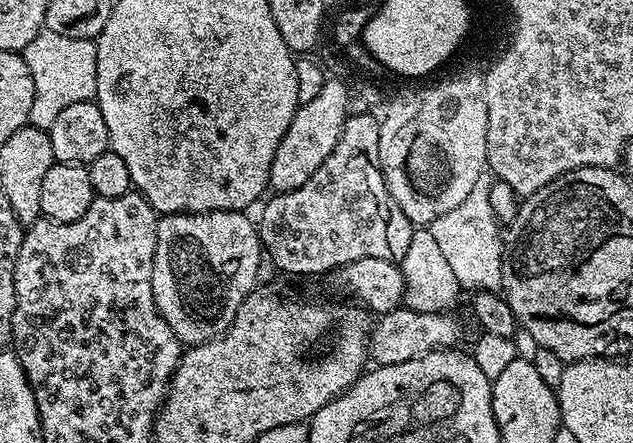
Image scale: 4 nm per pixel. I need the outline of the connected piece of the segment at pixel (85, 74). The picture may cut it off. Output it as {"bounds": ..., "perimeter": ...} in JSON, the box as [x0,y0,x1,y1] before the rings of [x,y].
{"bounds":[21,30,97,130],"perimeter":[[[41,30],[37,38],[33,38],[33,42],[29,42],[29,46],[23,48],[21,55],[29,66],[29,74],[33,74],[35,101],[30,123],[34,127],[50,130],[53,122],[57,122],[57,114],[61,114],[65,106],[73,106],[73,102],[95,100],[97,90],[95,40],[65,38],[65,34]]]}

